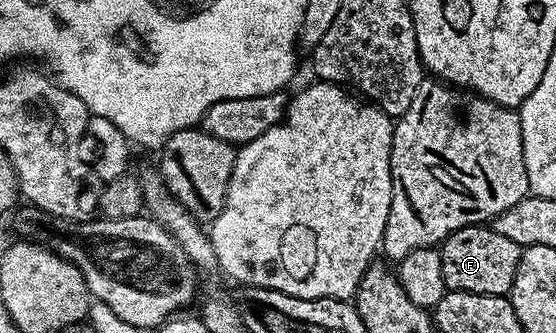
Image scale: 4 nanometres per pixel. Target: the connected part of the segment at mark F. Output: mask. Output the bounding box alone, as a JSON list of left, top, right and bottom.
[439,225,522,295]

